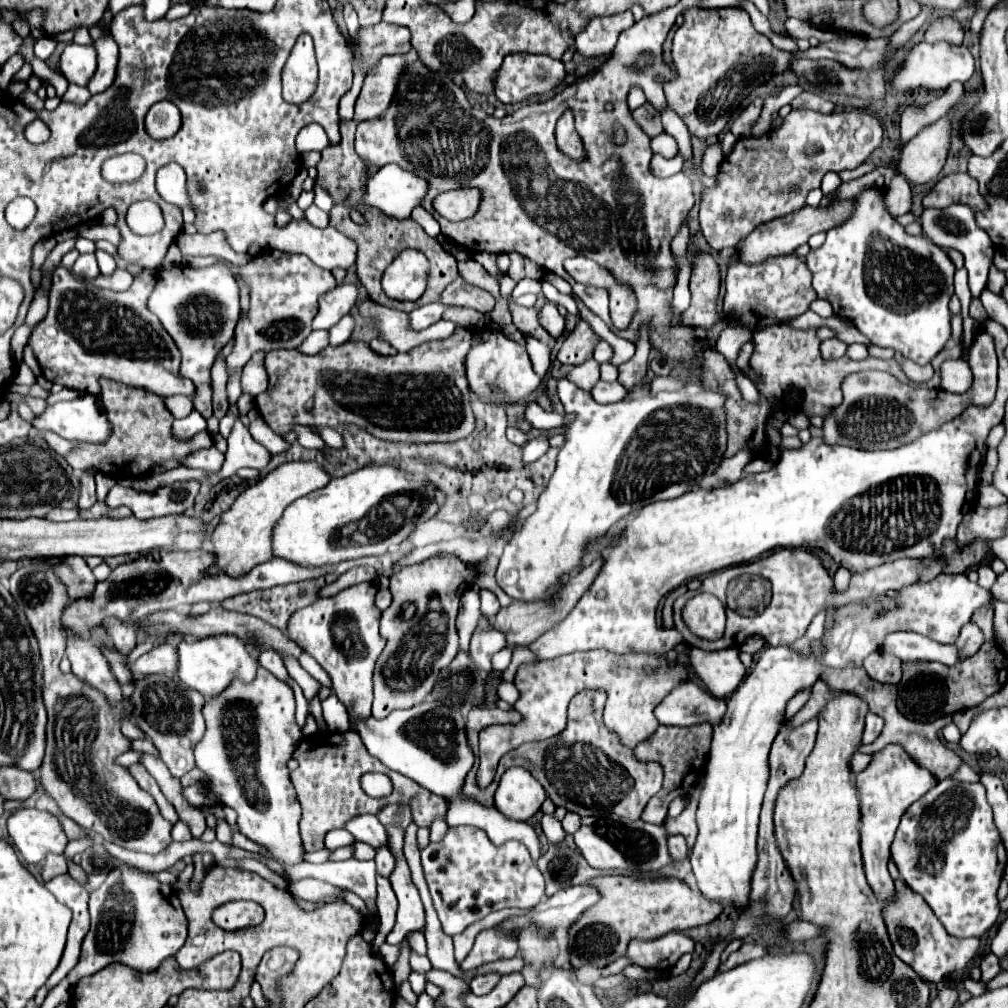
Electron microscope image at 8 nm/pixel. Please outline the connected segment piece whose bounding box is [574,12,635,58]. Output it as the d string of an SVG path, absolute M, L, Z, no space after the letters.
M622 12L606 18L592 18L584 32L576 36L576 52L584 58L606 56L614 50L618 34L634 24L632 12Z

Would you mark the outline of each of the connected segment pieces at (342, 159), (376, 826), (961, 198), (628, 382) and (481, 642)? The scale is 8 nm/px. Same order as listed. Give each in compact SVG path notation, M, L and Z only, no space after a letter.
M340 120L340 134L342 134L342 142L338 146L332 148L324 148L322 150L322 160L318 162L316 170L316 184L320 184L334 200L340 202L350 202L354 206L354 198L358 200L358 196L362 196L362 188L366 186L368 180L368 166L360 160L360 156L354 150L354 132L356 132L358 122L356 120Z
M364 814L364 816L356 816L354 820L350 820L346 824L346 830L354 832L354 838L358 842L366 842L366 844L376 844L376 846L388 846L388 836L386 836L386 828L380 824L380 820L372 814Z
M964 172L948 174L936 182L932 192L924 198L924 206L930 208L946 208L950 204L966 204L972 210L986 208L984 198L978 192L978 184Z
M642 326L640 336L635 342L636 354L626 362L618 367L618 382L630 390L640 384L644 384L642 380L646 378L648 369L648 356L651 349L651 344L646 334L646 327Z
M482 616L470 642L470 656L476 662L476 666L482 672L492 674L492 656L504 646L506 646L506 638L502 636L502 632L490 630L490 620Z

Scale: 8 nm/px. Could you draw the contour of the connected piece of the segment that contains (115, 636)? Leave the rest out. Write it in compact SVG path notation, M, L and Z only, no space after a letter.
M106 620L106 628L104 628L106 636L110 636L110 640L116 644L116 648L128 656L134 646L136 646L136 632L130 628L130 624L122 624L120 620Z

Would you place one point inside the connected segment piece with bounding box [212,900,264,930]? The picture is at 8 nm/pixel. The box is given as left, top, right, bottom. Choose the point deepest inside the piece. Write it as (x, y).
(239, 908)

